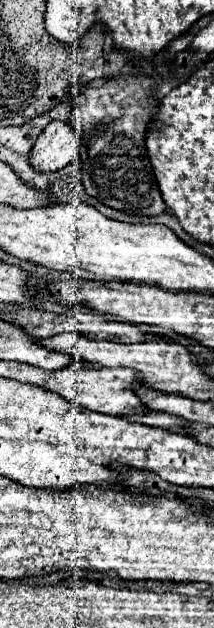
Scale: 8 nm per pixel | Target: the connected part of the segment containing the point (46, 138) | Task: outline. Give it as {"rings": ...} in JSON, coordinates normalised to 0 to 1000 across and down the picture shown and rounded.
{"rings":[[[238,194],[136,242],[136,264],[173,274],[266,274],[369,242],[379,223],[313,194]]]}

